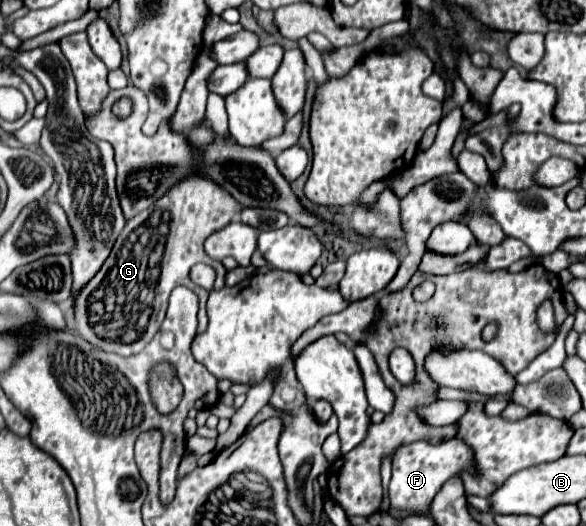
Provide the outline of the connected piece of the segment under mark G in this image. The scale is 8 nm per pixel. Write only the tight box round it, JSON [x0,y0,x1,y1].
[69,176,241,356]

